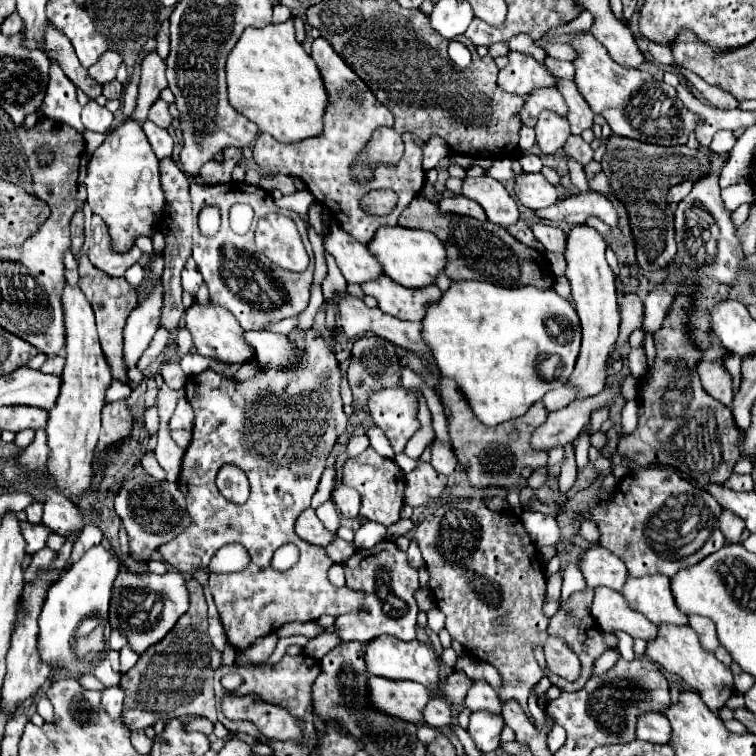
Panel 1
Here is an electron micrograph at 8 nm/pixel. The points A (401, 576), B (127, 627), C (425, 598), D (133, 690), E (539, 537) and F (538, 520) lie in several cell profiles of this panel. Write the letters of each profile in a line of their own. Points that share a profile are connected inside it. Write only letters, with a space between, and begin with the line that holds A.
A
B
C
D
E F

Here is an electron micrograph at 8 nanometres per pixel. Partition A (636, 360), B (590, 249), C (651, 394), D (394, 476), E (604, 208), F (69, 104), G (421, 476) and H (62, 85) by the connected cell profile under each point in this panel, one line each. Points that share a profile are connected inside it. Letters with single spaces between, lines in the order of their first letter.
A
B
C
D
E
F H
G

